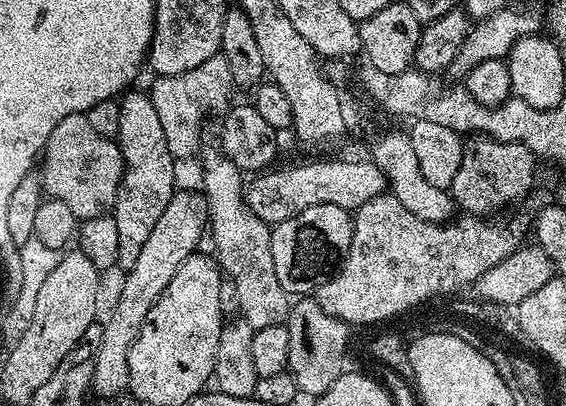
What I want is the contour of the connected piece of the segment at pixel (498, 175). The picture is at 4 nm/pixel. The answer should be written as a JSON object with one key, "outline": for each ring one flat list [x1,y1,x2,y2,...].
{"outline":[[473,135,463,144,463,159,451,186,456,208,465,215,488,218,500,209,521,201,533,189,533,176,537,173,538,158,523,143,496,141,490,137]]}

